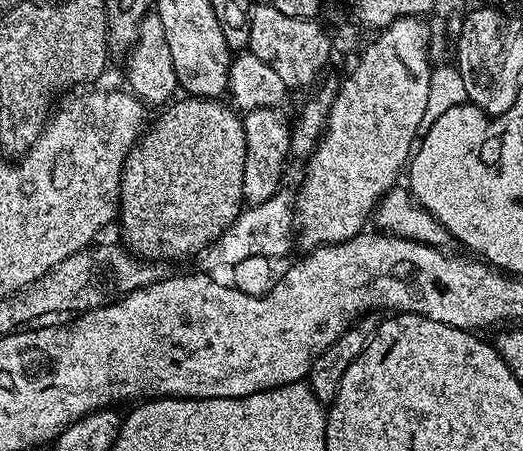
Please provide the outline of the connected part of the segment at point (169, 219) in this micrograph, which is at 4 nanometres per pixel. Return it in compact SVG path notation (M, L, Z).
M182 96L160 110L157 122L150 124L127 155L121 172L119 226L125 236L124 248L134 257L154 263L196 258L213 244L241 214L243 163L247 163L245 123L232 104L212 97Z

